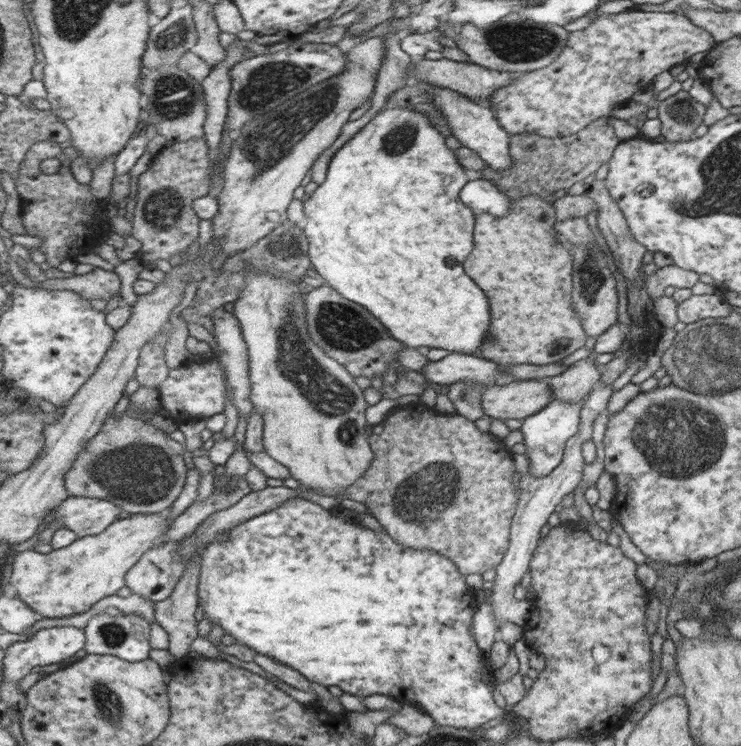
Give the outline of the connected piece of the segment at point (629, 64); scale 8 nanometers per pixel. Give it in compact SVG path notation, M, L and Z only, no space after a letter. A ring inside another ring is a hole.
M627 10L617 14L600 14L596 20L590 22L588 28L584 30L578 30L569 32L568 42L566 47L560 53L560 56L556 57L556 60L548 64L548 66L533 70L530 72L516 74L516 79L512 81L510 85L504 85L504 87L498 89L496 93L492 93L492 100L486 105L491 108L493 114L500 122L500 126L504 127L510 135L522 134L522 133L536 133L538 136L544 137L547 141L555 138L560 138L574 133L580 132L590 123L598 120L598 118L604 118L604 116L610 116L612 110L616 107L620 107L631 100L631 96L638 92L639 89L644 88L648 84L652 83L655 76L658 76L660 72L670 71L670 69L682 62L693 54L698 54L698 52L706 52L710 50L715 45L715 40L712 38L710 32L706 32L702 28L695 26L687 20L680 12L646 12L641 10Z

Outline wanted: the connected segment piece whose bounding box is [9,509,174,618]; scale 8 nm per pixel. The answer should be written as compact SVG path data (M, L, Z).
M169 509L162 513L138 513L119 519L100 534L77 538L72 544L47 554L35 550L19 552L13 558L9 584L16 588L16 596L28 608L46 618L88 612L98 600L116 594L126 585L127 573L142 560L144 553L168 541L165 533L172 522Z

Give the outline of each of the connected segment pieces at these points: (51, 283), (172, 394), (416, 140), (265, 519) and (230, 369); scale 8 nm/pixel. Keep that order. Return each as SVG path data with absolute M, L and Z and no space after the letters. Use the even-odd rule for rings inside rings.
M97 267L88 274L72 276L69 279L46 279L41 277L38 286L48 290L72 290L85 299L103 298L108 302L115 295L120 295L121 281L114 271L104 270Z
M205 359L202 362L170 368L166 380L162 381L156 389L156 402L161 403L163 416L178 418L178 414L186 412L186 416L198 419L198 416L214 416L224 410L224 384L222 372L216 364L218 359Z
M409 107L380 109L362 129L352 136L350 141L336 150L336 154L328 163L328 172L324 182L318 185L318 188L307 201L304 201L304 218L300 224L307 239L308 258L312 268L316 270L319 278L323 279L325 284L330 284L330 287L334 286L336 292L344 298L364 306L372 316L376 316L396 341L414 349L428 347L430 349L444 349L451 353L477 356L476 350L482 342L482 336L488 330L490 312L488 312L488 300L486 300L484 292L462 270L462 262L468 258L468 254L474 246L472 240L470 240L470 232L474 230L474 214L458 198L458 192L468 181L468 176L464 173L464 167L456 158L455 150L448 148L446 139L430 123L426 114L414 111Z
M290 498L274 510L249 518L230 529L226 542L214 540L208 543L200 554L198 576L198 604L203 606L204 617L209 619L210 624L217 623L236 640L254 648L256 652L272 656L296 668L310 681L324 687L337 686L358 698L392 694L392 698L394 696L402 704L419 706L436 725L476 730L481 729L482 724L503 716L503 708L494 701L493 696L493 690L498 683L494 674L497 668L482 657L482 651L478 649L474 633L470 630L480 595L467 588L465 576L460 573L456 564L432 549L412 549L398 544L384 528L370 530L364 526L356 526L352 521L336 517L333 513L333 510L324 509L310 500Z
M224 307L214 308L208 316L213 321L214 341L220 349L220 362L228 373L232 390L232 404L237 409L238 418L248 418L254 411L250 399L250 368L248 368L247 344L244 343L240 322Z

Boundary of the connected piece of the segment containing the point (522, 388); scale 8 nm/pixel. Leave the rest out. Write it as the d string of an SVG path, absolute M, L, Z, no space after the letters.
M536 379L514 380L486 387L482 393L482 410L492 419L504 421L516 418L516 420L522 421L526 417L536 414L536 411L541 411L550 401L552 401L552 390L547 383L539 382Z

